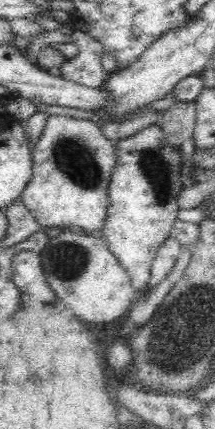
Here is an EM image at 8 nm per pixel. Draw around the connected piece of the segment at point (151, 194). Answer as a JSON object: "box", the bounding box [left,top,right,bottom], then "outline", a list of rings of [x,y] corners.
{"box":[102,123,183,294],"outline":[[[159,123],[149,124],[133,136],[114,140],[113,147],[117,160],[107,186],[106,220],[102,235],[109,251],[131,276],[133,289],[141,294],[148,289],[155,254],[170,236],[181,209],[177,202],[183,189],[181,149],[166,142]]]}

